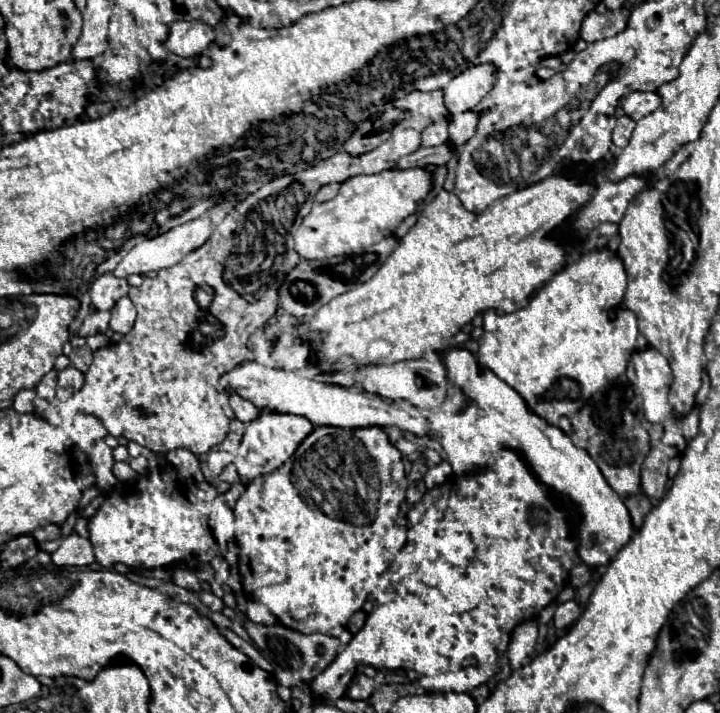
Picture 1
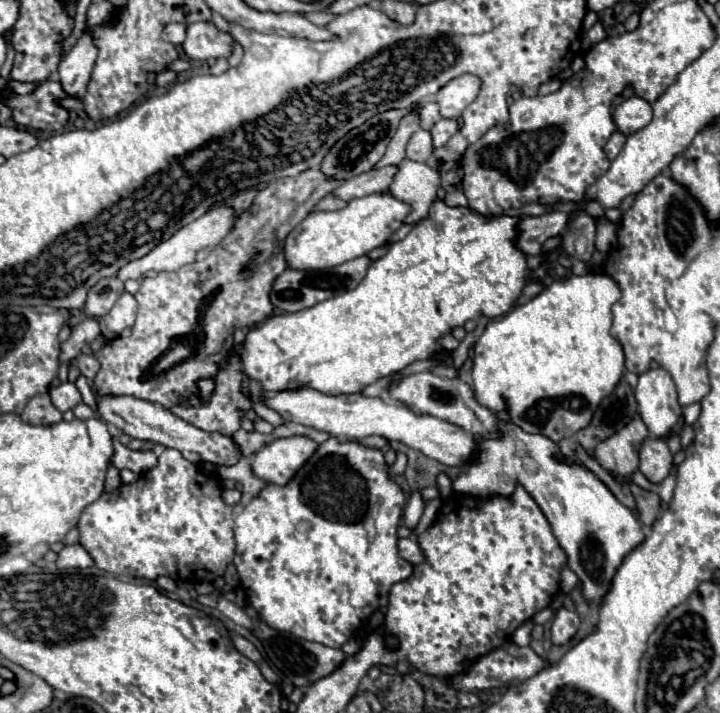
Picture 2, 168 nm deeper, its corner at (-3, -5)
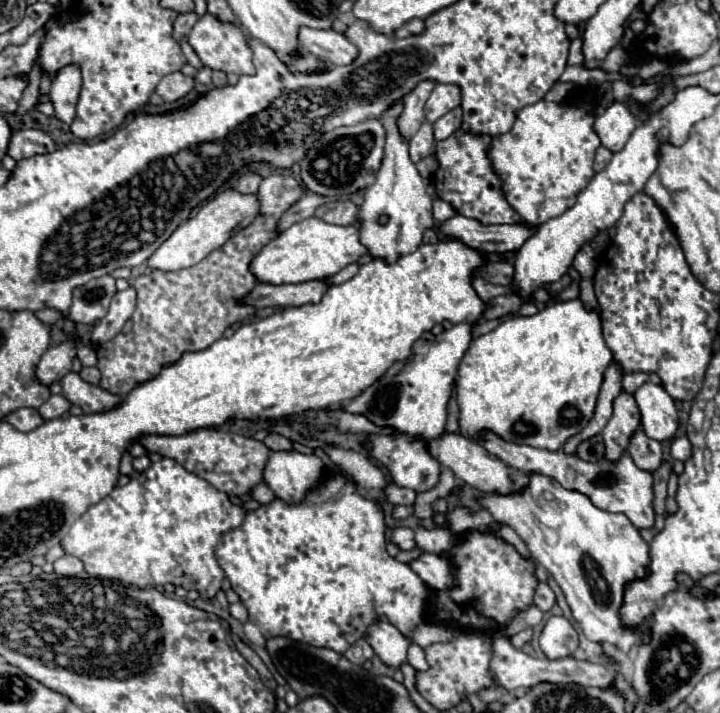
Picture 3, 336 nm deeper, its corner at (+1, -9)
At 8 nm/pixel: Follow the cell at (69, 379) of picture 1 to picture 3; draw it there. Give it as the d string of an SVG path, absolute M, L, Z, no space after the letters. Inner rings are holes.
M52 395L52 397L38 409L38 413L42 415L42 419L50 421L50 419L62 417L64 413L68 413L68 409L70 409L70 401L68 401L64 395Z

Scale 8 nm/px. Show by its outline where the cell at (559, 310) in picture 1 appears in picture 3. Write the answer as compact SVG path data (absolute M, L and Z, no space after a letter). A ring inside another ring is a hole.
M580 299L552 301L532 317L508 319L494 331L474 339L460 363L456 381L460 435L480 439L482 431L490 431L516 445L558 451L566 439L580 433L592 419L602 377L612 359L612 351L602 337L600 311L586 311Z

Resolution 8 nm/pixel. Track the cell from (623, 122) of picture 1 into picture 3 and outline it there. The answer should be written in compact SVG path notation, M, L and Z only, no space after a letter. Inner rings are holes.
M598 147L596 157L594 157L594 171L596 171L596 173L600 173L600 171L610 163L610 157L612 157L612 153L610 153L608 149Z

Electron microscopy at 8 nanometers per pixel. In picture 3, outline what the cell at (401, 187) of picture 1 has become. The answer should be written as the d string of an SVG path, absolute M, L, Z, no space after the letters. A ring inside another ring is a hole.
M316 217L300 221L286 229L284 233L276 235L268 245L260 249L260 253L250 263L250 273L254 273L256 281L270 283L270 285L284 285L284 283L304 283L314 279L326 279L350 263L356 263L364 253L366 247L360 243L360 225L330 225Z

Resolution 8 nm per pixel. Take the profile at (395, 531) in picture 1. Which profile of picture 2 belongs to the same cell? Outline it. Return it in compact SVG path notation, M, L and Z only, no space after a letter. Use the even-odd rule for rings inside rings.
M406 537L406 539L398 539L398 553L402 559L410 561L412 565L422 563L422 551L418 547L418 541Z

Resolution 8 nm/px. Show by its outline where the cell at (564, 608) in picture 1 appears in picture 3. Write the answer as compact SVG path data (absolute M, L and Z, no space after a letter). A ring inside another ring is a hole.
M550 617L540 633L540 649L548 659L568 657L578 647L578 633L566 617Z

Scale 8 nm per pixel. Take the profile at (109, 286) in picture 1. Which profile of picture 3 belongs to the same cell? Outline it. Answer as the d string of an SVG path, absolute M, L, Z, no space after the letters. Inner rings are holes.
M104 275L74 289L68 317L74 323L96 323L106 315L110 299L116 293L114 277Z

